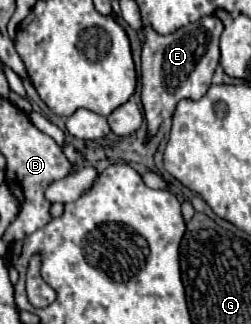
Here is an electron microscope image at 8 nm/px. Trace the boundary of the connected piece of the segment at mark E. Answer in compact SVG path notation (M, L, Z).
M204 16L198 22L188 24L168 36L160 36L150 26L144 28L146 40L142 48L142 106L150 134L156 134L160 124L166 118L172 118L172 112L180 100L200 100L208 92L220 60L218 42L222 28L222 22L214 16Z

